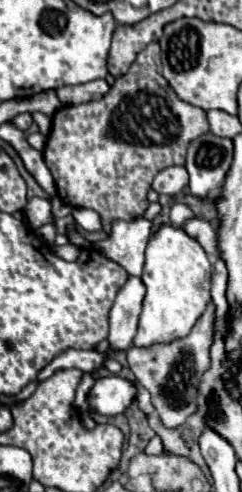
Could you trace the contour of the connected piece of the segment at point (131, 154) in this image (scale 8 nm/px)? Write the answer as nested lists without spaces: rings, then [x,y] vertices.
[[[150,43],[138,53],[126,75],[114,79],[110,91],[102,99],[80,105],[64,105],[52,117],[52,131],[46,139],[44,161],[56,179],[58,197],[70,207],[88,207],[98,211],[106,233],[110,231],[110,223],[114,219],[130,221],[140,217],[148,207],[146,193],[150,191],[156,173],[170,165],[184,165],[190,141],[208,131],[206,111],[178,99],[174,89],[170,89],[162,75],[161,55],[159,43]]]

